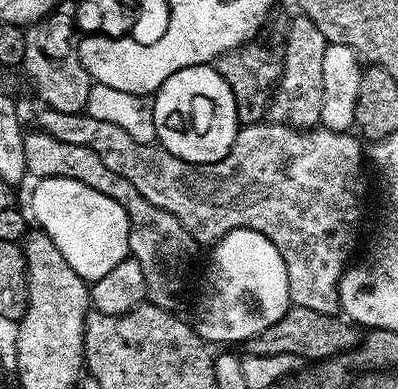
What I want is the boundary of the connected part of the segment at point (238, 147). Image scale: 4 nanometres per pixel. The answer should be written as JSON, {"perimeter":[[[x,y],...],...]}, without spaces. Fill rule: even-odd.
{"perimeter":[[[43,108],[40,111],[39,122],[37,122],[38,129],[44,130],[49,136],[57,136],[57,140],[65,140],[65,144],[81,144],[85,148],[93,148],[93,152],[97,152],[97,156],[101,156],[101,160],[105,160],[105,164],[109,164],[109,168],[113,168],[113,172],[125,176],[125,180],[129,180],[129,184],[133,188],[137,188],[137,192],[141,192],[141,196],[145,196],[145,200],[149,200],[149,204],[157,204],[157,208],[165,208],[165,212],[177,216],[177,220],[181,220],[181,224],[195,239],[196,243],[214,244],[231,230],[256,230],[261,232],[266,238],[273,240],[273,244],[281,252],[292,287],[307,286],[305,304],[309,308],[313,308],[313,312],[334,314],[339,310],[339,281],[344,270],[352,261],[351,253],[355,250],[355,241],[359,238],[359,225],[363,222],[363,205],[367,202],[367,170],[363,167],[365,146],[363,150],[362,144],[364,145],[364,143],[354,133],[335,134],[332,130],[322,128],[295,130],[291,126],[282,126],[270,120],[262,120],[253,123],[251,126],[243,126],[236,134],[230,152],[219,162],[207,162],[203,166],[196,166],[173,156],[158,144],[133,140],[133,136],[129,136],[129,132],[125,132],[125,128],[117,128],[117,124],[105,124],[105,120],[93,120],[69,112],[57,112],[50,108]]]}

